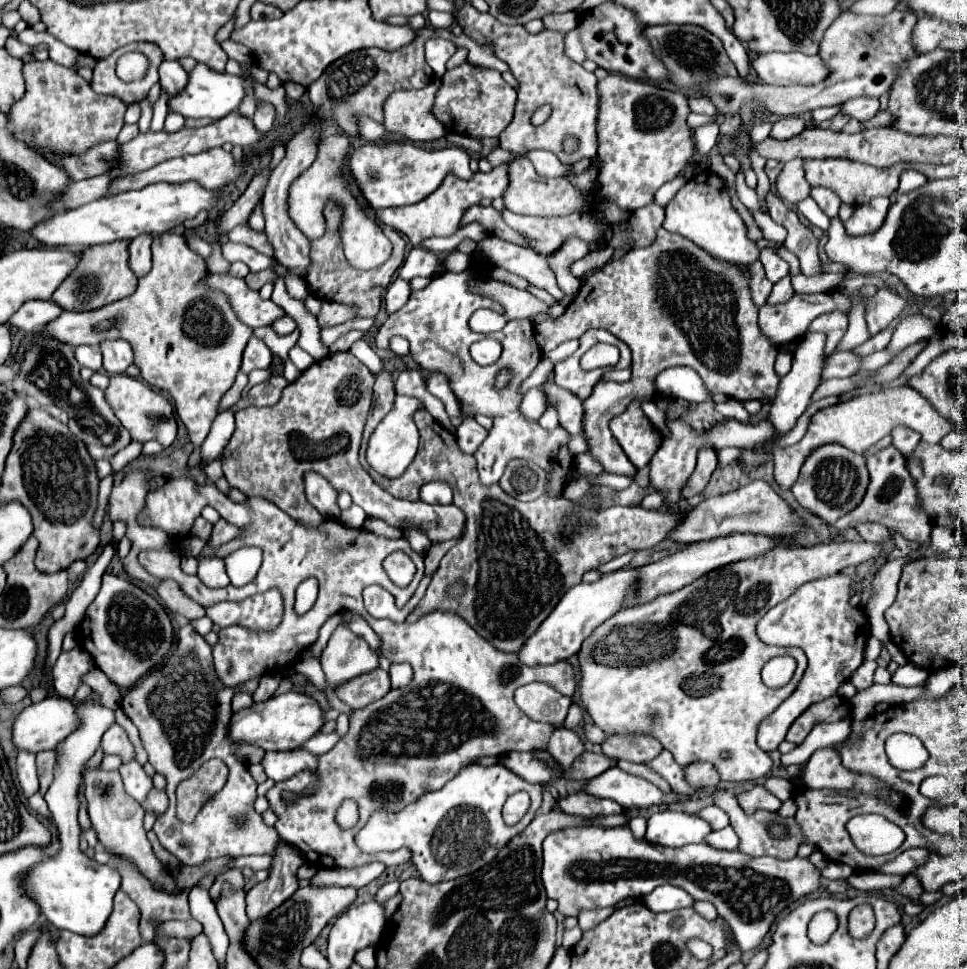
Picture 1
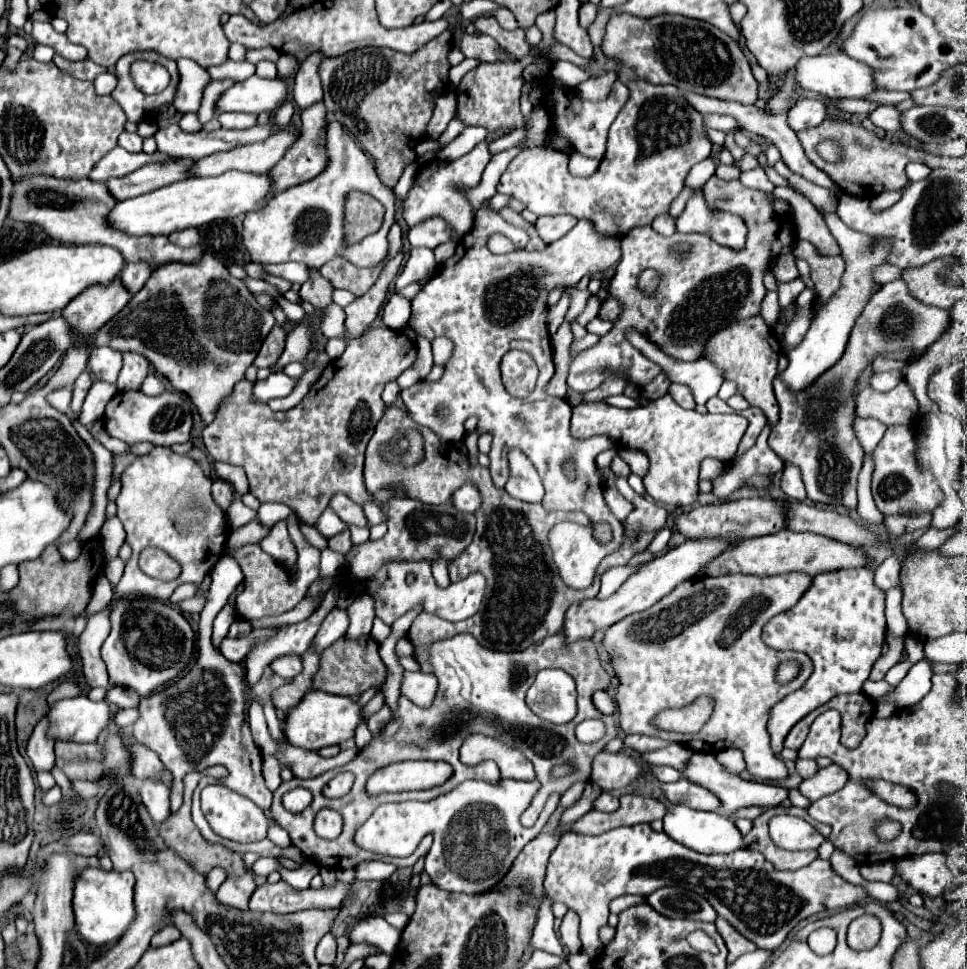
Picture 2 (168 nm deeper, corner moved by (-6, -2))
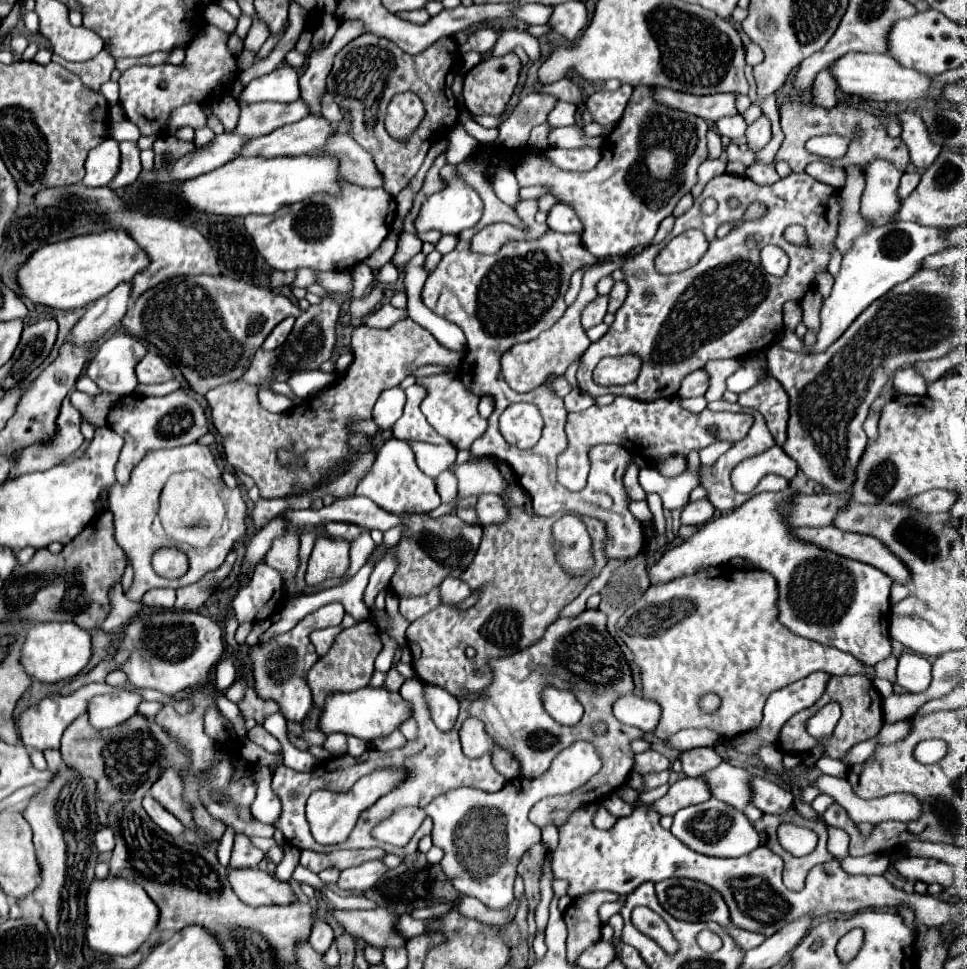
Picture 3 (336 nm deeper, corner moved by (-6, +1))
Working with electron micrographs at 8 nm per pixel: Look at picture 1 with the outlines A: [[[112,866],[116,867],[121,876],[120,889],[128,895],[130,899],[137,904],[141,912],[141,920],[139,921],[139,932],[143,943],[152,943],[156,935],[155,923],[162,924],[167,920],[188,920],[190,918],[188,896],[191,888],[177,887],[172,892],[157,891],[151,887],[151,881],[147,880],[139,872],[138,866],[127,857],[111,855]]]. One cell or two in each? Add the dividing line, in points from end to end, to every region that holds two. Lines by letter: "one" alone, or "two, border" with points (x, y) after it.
A: one

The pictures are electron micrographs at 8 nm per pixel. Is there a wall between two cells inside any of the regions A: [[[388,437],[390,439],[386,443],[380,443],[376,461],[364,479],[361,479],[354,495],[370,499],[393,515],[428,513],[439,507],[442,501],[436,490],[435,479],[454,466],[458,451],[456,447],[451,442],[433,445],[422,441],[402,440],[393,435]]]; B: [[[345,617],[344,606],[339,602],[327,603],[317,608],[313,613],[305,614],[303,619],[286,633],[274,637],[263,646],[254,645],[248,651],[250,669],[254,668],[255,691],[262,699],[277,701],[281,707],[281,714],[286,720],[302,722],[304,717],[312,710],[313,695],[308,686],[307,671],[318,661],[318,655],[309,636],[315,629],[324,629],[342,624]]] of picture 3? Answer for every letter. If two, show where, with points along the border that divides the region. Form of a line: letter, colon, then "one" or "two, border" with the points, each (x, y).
A: two, border (407, 440), (406, 442), (413, 452), (418, 467), (434, 480)
B: one

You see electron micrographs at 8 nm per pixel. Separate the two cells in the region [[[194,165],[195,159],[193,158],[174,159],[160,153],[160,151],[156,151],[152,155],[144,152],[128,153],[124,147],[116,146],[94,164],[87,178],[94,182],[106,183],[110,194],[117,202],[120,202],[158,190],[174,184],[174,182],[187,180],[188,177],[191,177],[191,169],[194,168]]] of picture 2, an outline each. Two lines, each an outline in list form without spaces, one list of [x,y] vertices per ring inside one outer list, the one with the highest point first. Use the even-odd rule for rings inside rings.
[[[116,146],[94,164],[87,178],[94,182],[106,183],[108,179],[120,178],[131,174],[147,162],[165,161],[165,159],[169,158],[160,153],[160,151],[156,151],[152,155],[144,152],[128,153],[127,150],[124,150],[124,147]]]
[[[169,158],[165,161],[147,162],[127,176],[108,179],[110,194],[117,202],[136,198],[164,186],[187,180],[194,168],[193,158]]]

